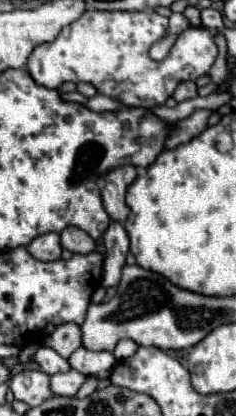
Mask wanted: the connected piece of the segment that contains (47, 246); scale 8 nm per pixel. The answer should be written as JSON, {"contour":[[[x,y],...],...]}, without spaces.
{"contour":[[[50,232],[50,234],[42,234],[42,236],[36,236],[36,238],[28,244],[28,252],[30,252],[36,260],[42,260],[42,262],[58,260],[60,254],[62,254],[60,236],[54,234],[54,232]]]}

